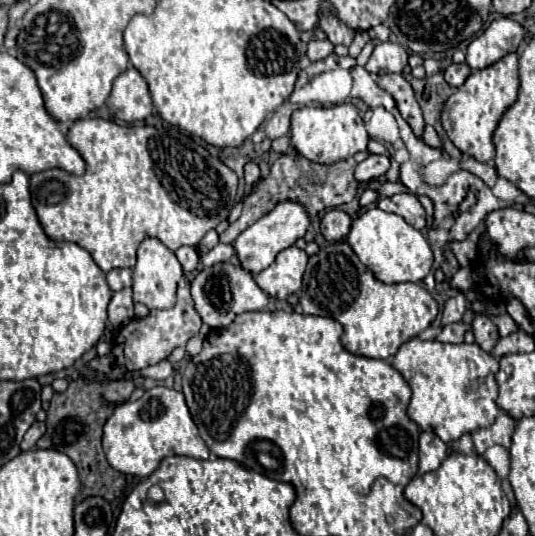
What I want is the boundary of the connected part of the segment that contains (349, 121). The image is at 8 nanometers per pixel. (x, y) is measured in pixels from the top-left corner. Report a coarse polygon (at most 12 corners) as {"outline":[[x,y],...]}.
{"outline":[[354,104],[298,108],[290,144],[310,162],[364,152],[370,138]]}

